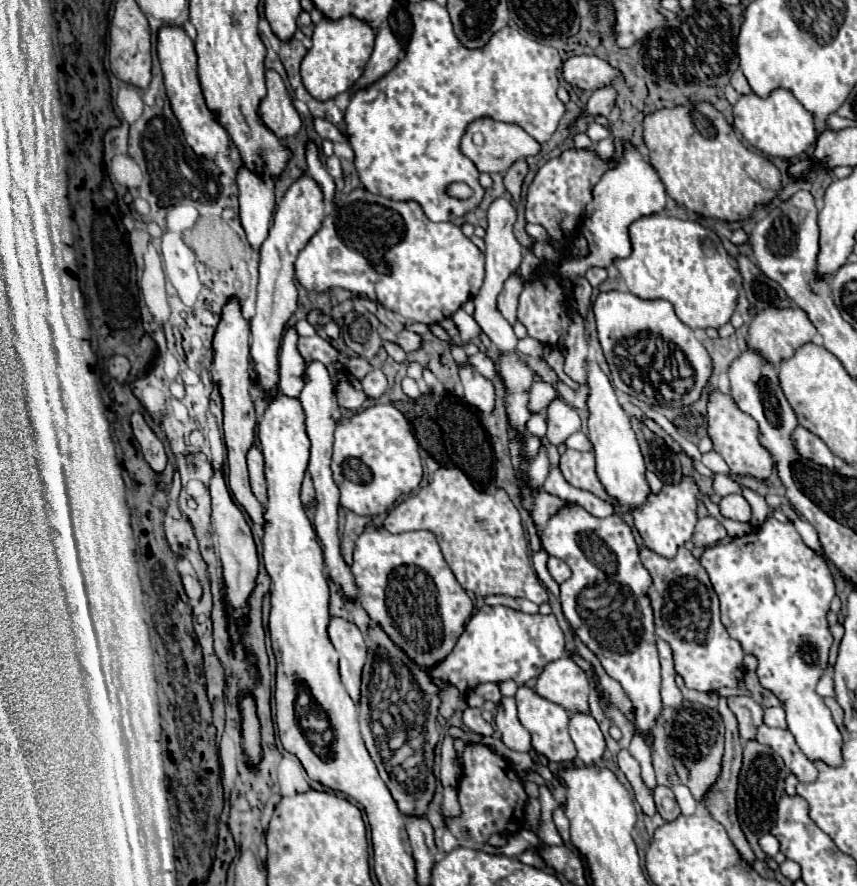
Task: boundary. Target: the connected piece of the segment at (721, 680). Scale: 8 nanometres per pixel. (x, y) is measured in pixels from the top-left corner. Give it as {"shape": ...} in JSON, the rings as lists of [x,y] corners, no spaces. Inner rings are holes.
{"shape":[[[642,547],[640,549],[642,565],[652,575],[652,587],[648,591],[652,609],[654,609],[654,623],[656,623],[656,635],[664,639],[674,653],[674,667],[676,673],[686,681],[686,687],[696,691],[716,691],[720,687],[740,687],[744,679],[744,651],[736,639],[732,639],[726,631],[726,627],[720,621],[720,609],[718,609],[718,597],[712,589],[712,583],[708,579],[708,573],[700,565],[700,561],[686,549],[678,549],[674,559],[660,557],[658,553]]]}

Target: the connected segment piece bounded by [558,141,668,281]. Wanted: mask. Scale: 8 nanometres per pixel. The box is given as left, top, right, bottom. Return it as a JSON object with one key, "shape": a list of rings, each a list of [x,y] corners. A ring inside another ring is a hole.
{"shape":[[[630,141],[622,143],[622,159],[616,163],[614,169],[608,169],[600,181],[592,189],[592,201],[586,205],[586,219],[584,219],[584,237],[588,239],[590,255],[584,259],[570,259],[562,261],[558,265],[558,273],[562,273],[566,279],[574,281],[576,277],[584,277],[586,269],[592,265],[608,267],[618,257],[628,257],[632,251],[628,227],[640,217],[662,213],[666,209],[666,191],[664,185],[656,173],[656,169],[642,157],[638,147],[634,147]]]}

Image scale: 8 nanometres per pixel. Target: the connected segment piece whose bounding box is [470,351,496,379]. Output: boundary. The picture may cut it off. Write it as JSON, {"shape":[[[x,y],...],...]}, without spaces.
{"shape":[[[478,351],[474,357],[470,357],[470,363],[472,363],[472,367],[474,367],[476,371],[480,371],[484,377],[494,379],[494,375],[496,375],[496,371],[494,371],[494,363],[492,363],[492,359],[490,359],[486,353]]]}

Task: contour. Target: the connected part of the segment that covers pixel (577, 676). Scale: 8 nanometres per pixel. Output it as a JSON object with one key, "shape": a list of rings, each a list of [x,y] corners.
{"shape":[[[562,657],[544,667],[536,681],[536,693],[562,705],[568,713],[590,713],[588,677],[570,657]]]}

